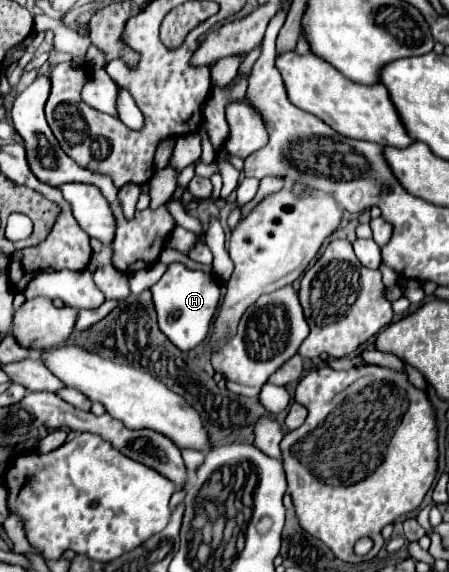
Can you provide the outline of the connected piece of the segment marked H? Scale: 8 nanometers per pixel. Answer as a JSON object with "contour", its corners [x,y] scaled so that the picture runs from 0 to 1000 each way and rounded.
{"contour":[[[379,462],[356,493],[347,493],[334,507],[343,514],[343,538],[352,545],[352,573],[379,598],[392,601],[392,608],[405,608],[405,615],[432,612],[468,587],[490,531],[490,500],[472,479],[419,472],[410,462]]]}

